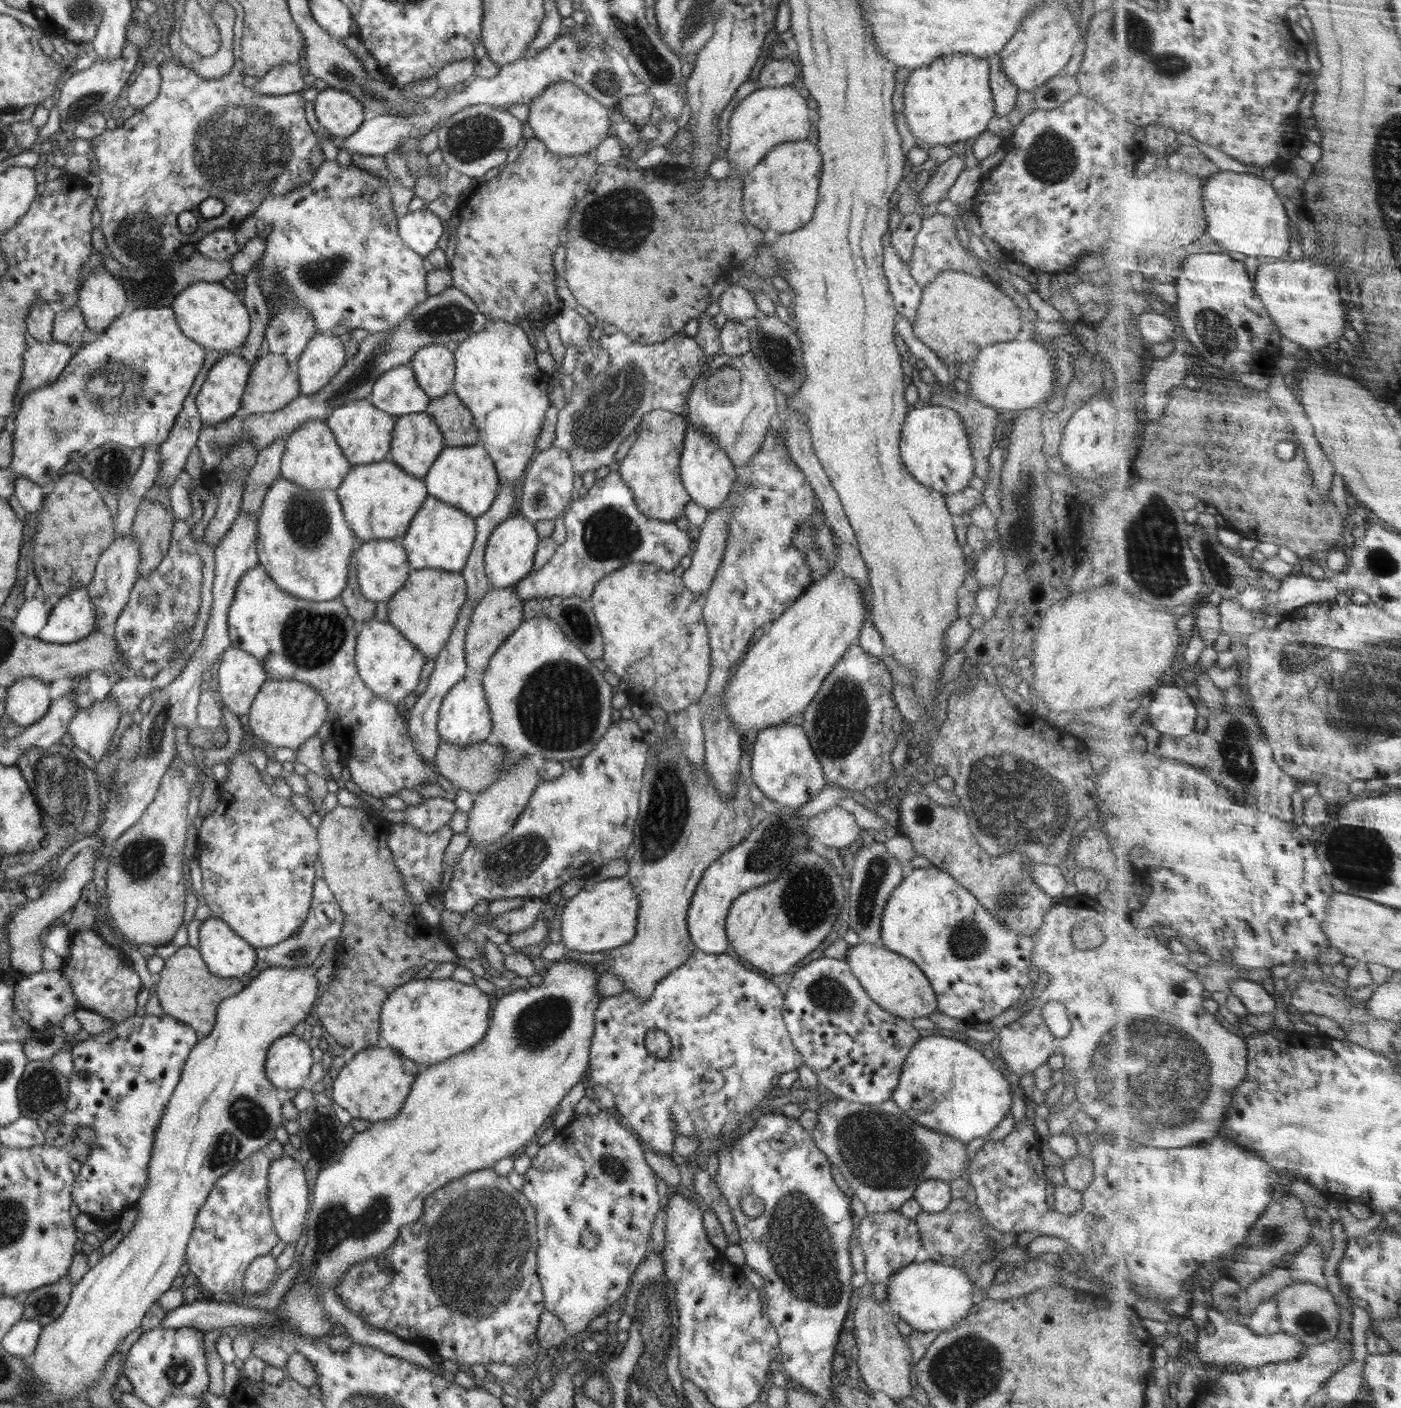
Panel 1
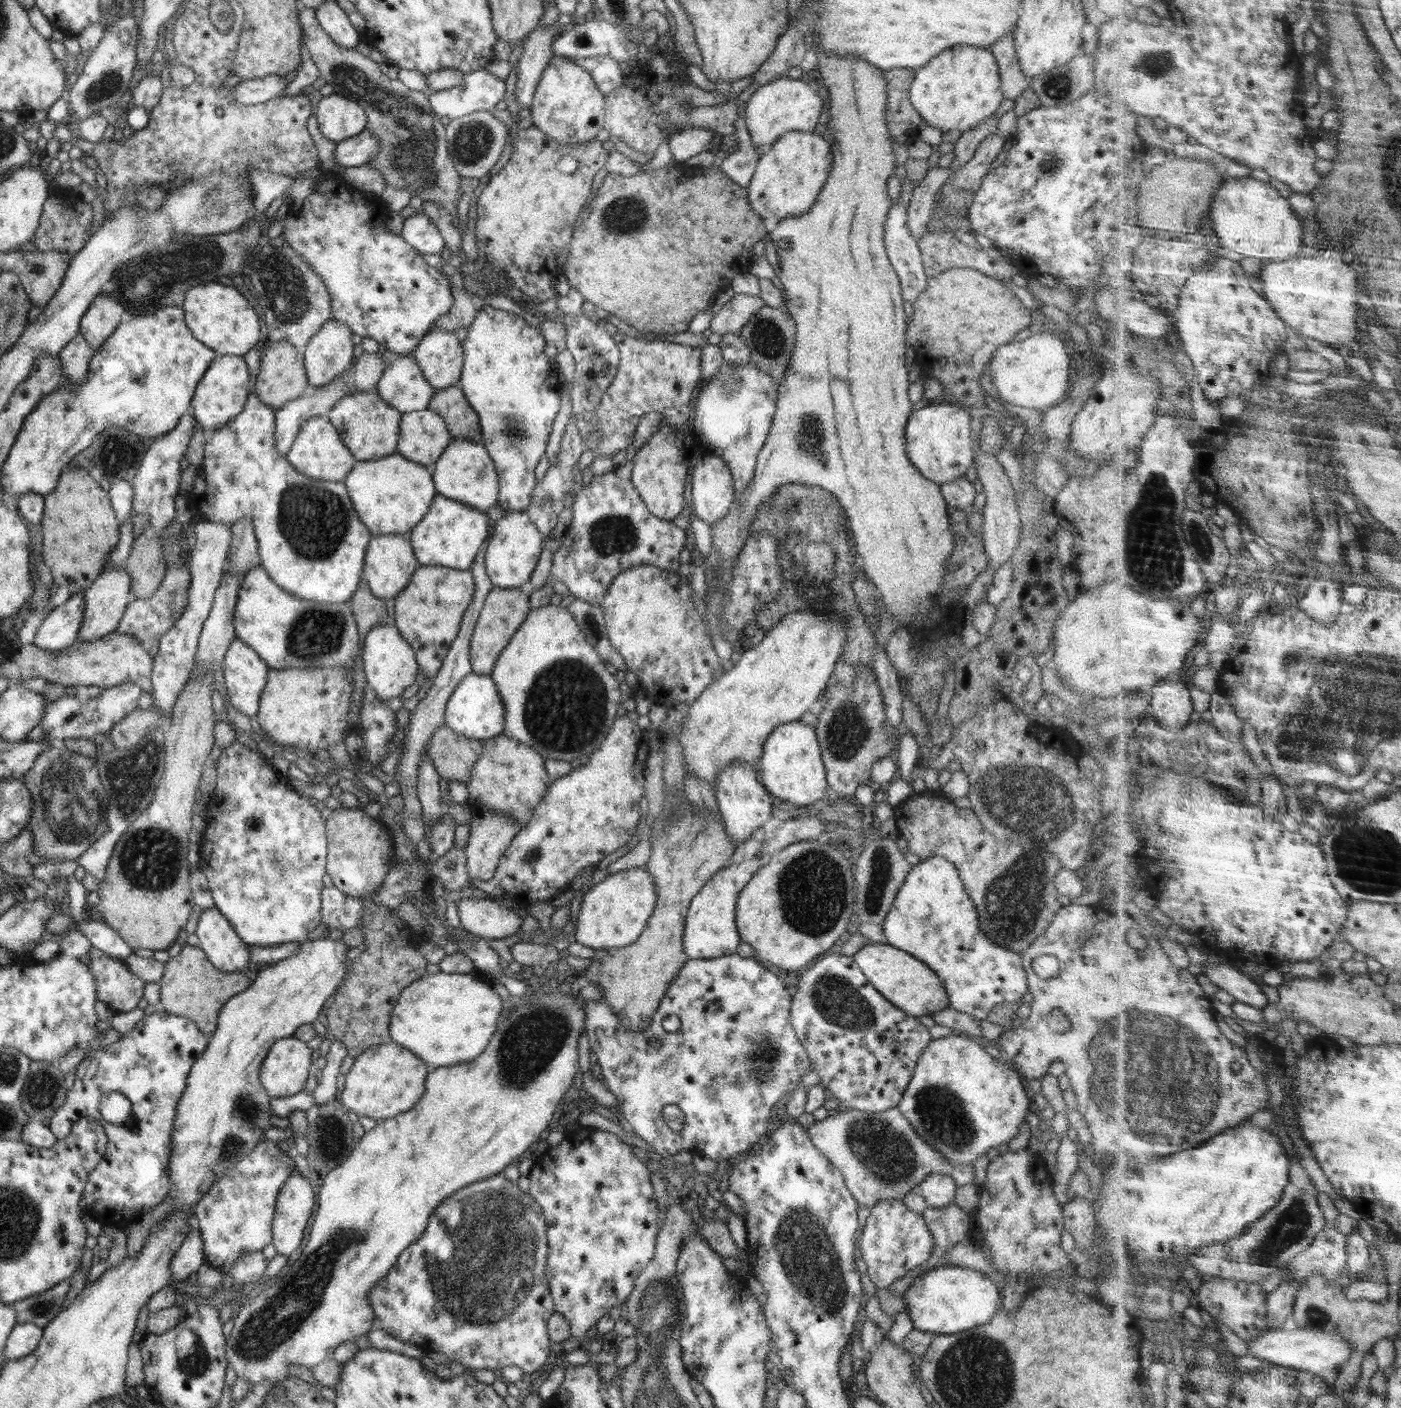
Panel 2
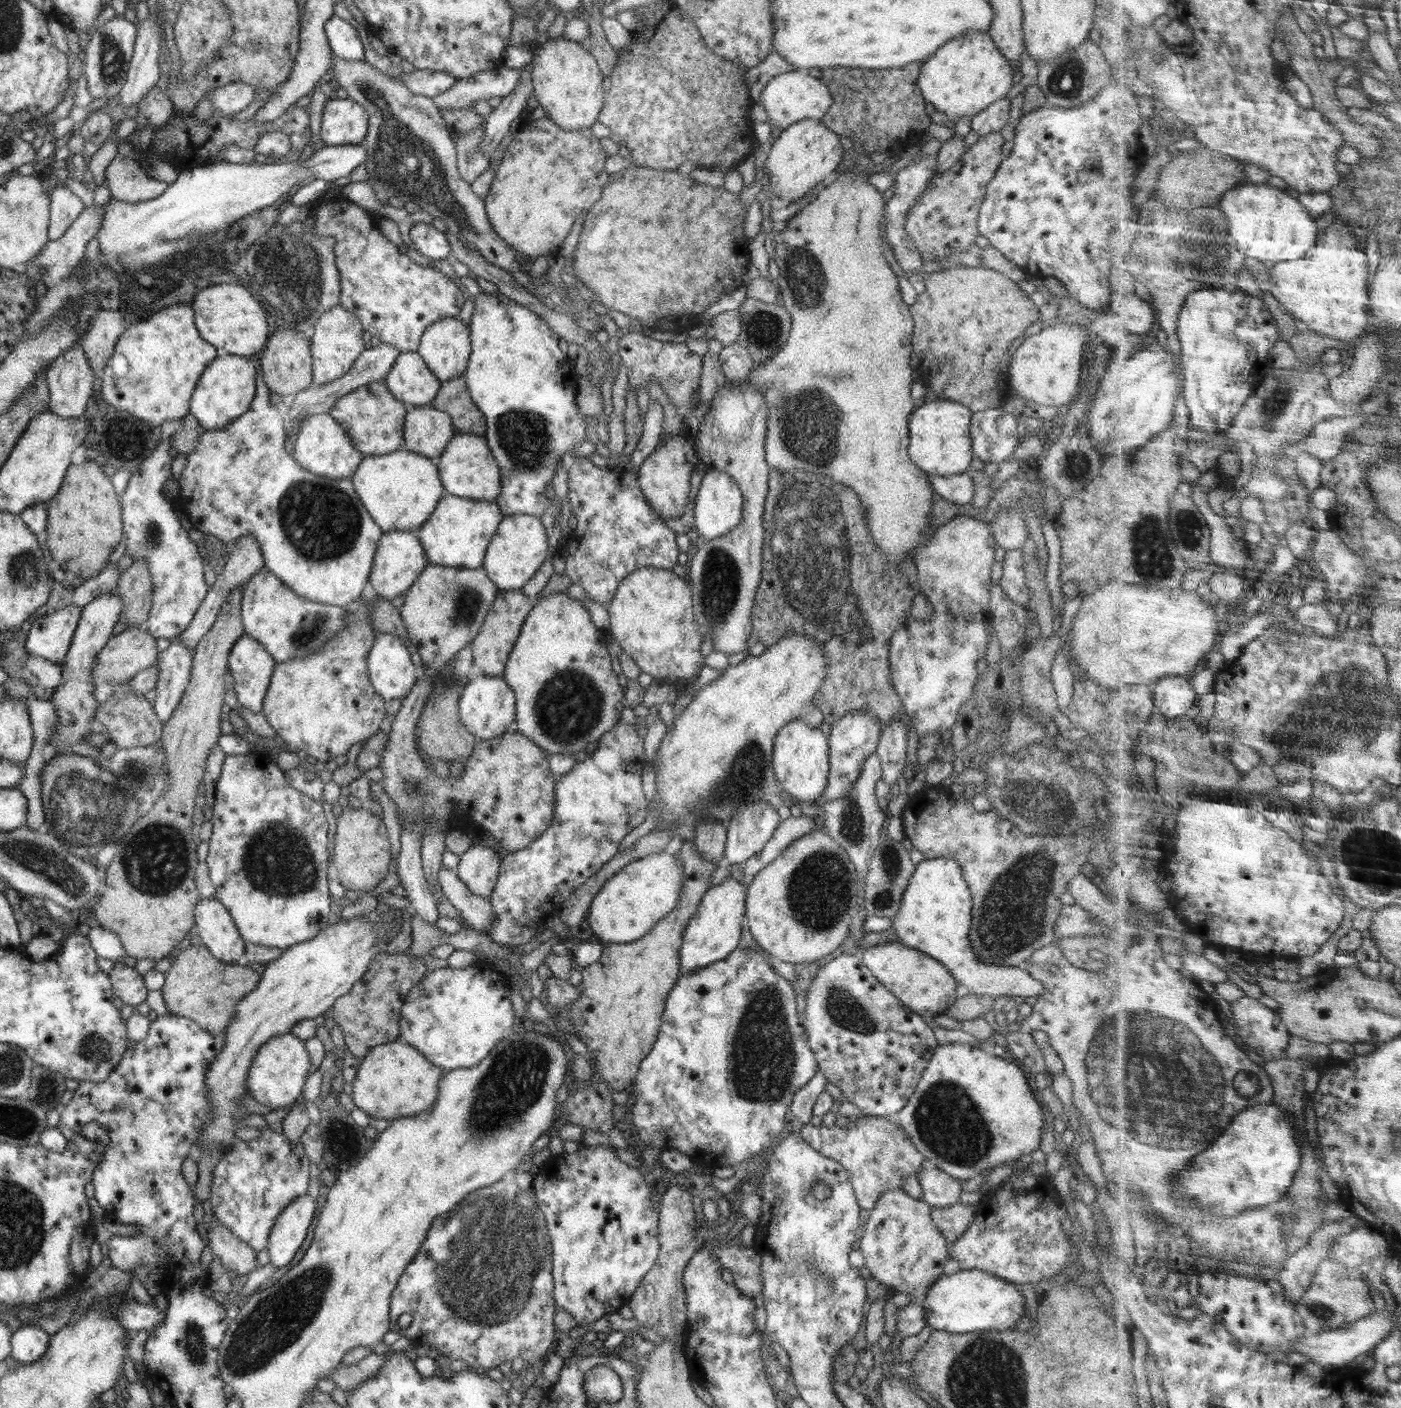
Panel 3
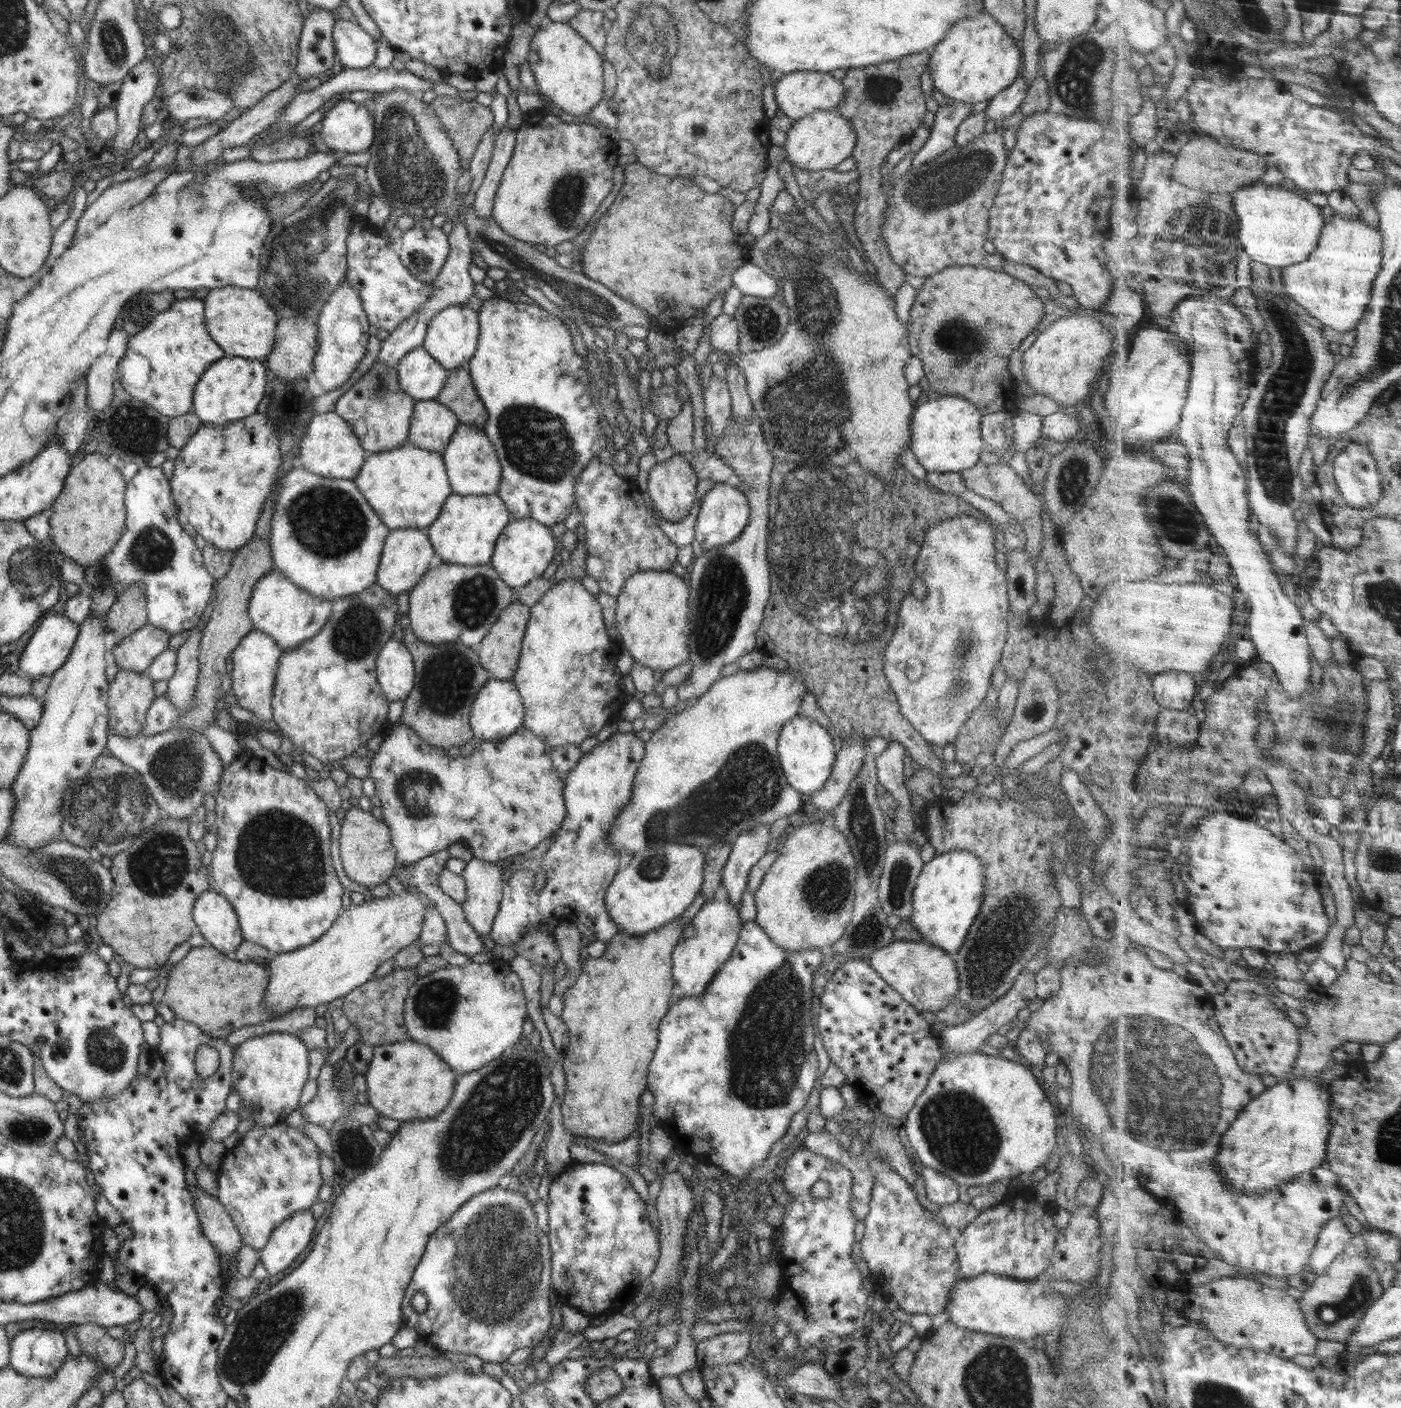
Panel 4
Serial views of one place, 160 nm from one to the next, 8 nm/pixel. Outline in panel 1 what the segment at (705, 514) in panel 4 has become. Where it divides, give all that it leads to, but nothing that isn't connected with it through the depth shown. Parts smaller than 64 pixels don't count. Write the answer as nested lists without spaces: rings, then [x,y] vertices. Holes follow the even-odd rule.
[[[685,420],[685,423],[686,436],[684,436],[683,451],[679,462],[681,481],[687,493],[691,496],[691,500],[700,506],[704,506],[710,513],[720,509],[724,504],[728,493],[735,486],[738,475],[733,462],[723,448],[714,444],[714,440],[710,440],[710,437],[705,436],[695,426],[692,426],[689,420]]]

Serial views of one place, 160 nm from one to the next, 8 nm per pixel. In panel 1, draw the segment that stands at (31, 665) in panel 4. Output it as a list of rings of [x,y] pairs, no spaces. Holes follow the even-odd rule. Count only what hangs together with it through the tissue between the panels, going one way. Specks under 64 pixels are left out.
[[[86,588],[71,590],[54,601],[54,609],[37,637],[54,644],[84,640],[98,630],[94,609]]]

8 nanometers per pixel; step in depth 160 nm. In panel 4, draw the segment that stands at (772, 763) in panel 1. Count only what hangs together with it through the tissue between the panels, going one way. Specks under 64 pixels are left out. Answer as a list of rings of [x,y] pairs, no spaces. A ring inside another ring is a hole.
[[[796,715],[781,726],[777,751],[782,771],[788,785],[805,798],[824,788],[824,784],[830,779],[836,756],[835,750],[827,728],[822,727],[816,720]]]

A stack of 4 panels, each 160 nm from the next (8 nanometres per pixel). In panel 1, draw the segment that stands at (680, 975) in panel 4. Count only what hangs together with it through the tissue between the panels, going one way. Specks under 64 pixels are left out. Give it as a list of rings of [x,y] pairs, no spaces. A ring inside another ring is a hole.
[[[772,810],[762,822],[754,823],[748,838],[738,846],[726,850],[726,853],[706,868],[688,908],[687,929],[696,947],[706,954],[724,953],[729,944],[725,931],[726,918],[733,900],[782,874],[794,853],[809,844],[808,836],[804,834],[805,825],[806,821],[798,817],[797,812],[782,814],[778,810]]]

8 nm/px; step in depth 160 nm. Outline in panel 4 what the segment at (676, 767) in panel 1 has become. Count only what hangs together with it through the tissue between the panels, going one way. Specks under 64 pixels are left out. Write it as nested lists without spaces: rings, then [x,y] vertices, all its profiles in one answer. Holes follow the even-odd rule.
[[[676,919],[673,922],[662,925],[646,934],[632,933],[632,935],[630,935],[623,931],[616,933],[607,943],[605,943],[606,948],[604,949],[602,956],[599,956],[598,958],[588,957],[584,968],[581,969],[574,984],[561,996],[563,998],[564,1008],[559,1017],[568,1027],[570,1040],[569,1046],[570,1048],[574,1048],[574,1050],[568,1050],[568,1052],[566,1052],[566,1056],[564,1056],[564,1064],[562,1064],[562,1066],[564,1066],[564,1072],[566,1072],[566,1094],[564,1101],[561,1104],[562,1125],[571,1135],[588,1137],[590,1139],[607,1142],[608,1144],[618,1144],[625,1141],[635,1132],[637,1128],[636,1122],[638,1122],[638,1106],[641,1104],[640,1095],[644,1090],[648,1089],[648,1065],[650,1064],[650,1061],[653,1061],[655,1052],[658,1048],[659,1024],[672,1003],[670,998],[672,998],[671,992],[675,982],[672,974],[671,958],[675,946],[681,939],[683,927],[684,926],[679,923],[679,919]]]

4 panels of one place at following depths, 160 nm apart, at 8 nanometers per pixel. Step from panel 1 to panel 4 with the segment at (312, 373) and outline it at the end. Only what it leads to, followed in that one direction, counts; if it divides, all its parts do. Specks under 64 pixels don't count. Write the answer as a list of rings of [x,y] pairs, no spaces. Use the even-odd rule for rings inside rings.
[[[343,280],[332,292],[320,311],[318,324],[318,346],[313,361],[313,372],[326,391],[337,389],[352,376],[366,354],[368,339],[374,332],[371,328],[360,294],[349,280]]]

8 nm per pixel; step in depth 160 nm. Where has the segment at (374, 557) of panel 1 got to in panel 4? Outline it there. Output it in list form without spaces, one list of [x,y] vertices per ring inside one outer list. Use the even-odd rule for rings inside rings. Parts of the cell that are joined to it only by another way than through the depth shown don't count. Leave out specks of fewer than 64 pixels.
[[[391,529],[384,541],[375,583],[390,594],[399,595],[409,591],[428,572],[434,554],[435,550],[425,530]]]

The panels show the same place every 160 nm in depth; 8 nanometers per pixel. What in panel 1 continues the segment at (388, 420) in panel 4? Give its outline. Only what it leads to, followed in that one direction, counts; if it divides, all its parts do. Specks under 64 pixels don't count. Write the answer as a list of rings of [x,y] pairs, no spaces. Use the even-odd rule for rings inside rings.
[[[362,398],[335,408],[334,412],[327,417],[326,422],[344,456],[354,466],[388,459],[395,420],[396,416],[376,408],[368,398]]]

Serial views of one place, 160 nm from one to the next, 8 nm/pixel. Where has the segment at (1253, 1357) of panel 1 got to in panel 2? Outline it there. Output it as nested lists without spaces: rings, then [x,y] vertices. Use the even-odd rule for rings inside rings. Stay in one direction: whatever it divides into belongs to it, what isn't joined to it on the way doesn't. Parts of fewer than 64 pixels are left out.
[[[1276,1329],[1266,1332],[1261,1338],[1246,1341],[1249,1354],[1285,1367],[1309,1371],[1333,1384],[1338,1378],[1338,1368],[1354,1354],[1352,1343],[1340,1333],[1327,1333],[1314,1329],[1294,1331]]]

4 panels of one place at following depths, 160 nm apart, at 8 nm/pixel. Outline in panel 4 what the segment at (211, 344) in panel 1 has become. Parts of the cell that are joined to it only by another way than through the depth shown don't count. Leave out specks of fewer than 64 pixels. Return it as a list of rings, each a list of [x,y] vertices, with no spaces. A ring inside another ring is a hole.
[[[224,287],[210,290],[203,302],[206,331],[222,348],[225,357],[238,356],[264,361],[270,356],[274,350],[279,318],[262,294],[246,288]]]

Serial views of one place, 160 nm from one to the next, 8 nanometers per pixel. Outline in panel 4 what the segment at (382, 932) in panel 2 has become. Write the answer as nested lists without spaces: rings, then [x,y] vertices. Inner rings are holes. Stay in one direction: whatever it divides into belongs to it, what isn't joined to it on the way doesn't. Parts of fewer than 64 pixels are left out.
[[[394,968],[384,977],[373,976],[344,997],[341,1009],[348,1017],[350,1024],[356,1026],[360,1031],[359,1040],[361,1042],[375,1047],[376,1045],[399,1043],[408,1039],[403,1017],[405,1000],[409,989],[419,977],[415,969]]]

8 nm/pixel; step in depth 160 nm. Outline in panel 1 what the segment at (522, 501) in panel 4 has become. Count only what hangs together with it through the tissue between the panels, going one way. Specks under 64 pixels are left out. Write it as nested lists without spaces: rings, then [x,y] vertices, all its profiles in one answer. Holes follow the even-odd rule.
[[[491,319],[487,320],[482,330],[459,343],[454,352],[456,373],[453,391],[473,414],[480,444],[492,457],[500,482],[510,483],[512,488],[518,482],[518,478],[525,473],[526,465],[530,464],[533,458],[536,440],[546,420],[544,416],[552,404],[547,391],[550,376],[538,368],[537,353],[534,339],[530,338],[519,325]]]

